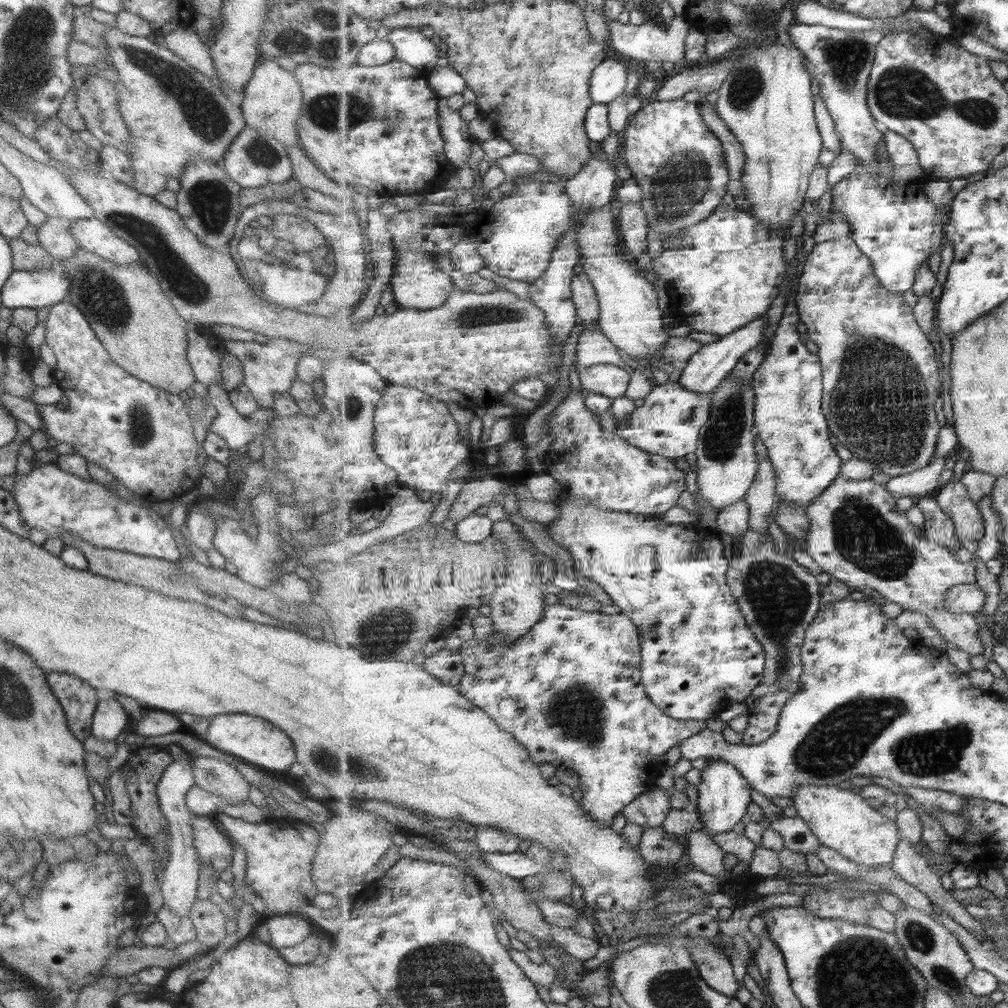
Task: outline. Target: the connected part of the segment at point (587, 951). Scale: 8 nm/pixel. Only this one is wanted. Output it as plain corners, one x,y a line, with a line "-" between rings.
551,925
551,928
553,928
555,942
582,962
595,958
599,952
599,947
604,943
601,938
590,939
579,935
574,927

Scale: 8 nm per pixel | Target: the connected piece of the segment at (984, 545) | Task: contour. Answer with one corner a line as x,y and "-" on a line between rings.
841,474
811,502
807,508
807,516
811,520
806,550
808,556
853,590
868,586
886,600
901,604
904,610
929,616
931,624
943,634
945,640
957,649
966,651
969,656
983,654
975,614
953,613
943,602
951,588
977,582
976,561
987,564
999,556
1003,519
993,509
991,493
978,506
986,522
986,532
978,543
977,558
971,562
960,562
952,548
933,543
923,529
908,519
906,511
896,511
895,496
885,486
873,481
848,480

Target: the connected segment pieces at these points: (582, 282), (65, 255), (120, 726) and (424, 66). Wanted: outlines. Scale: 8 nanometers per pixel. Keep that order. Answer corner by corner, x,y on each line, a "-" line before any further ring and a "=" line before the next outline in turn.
585,272
574,277
572,291
578,316
581,318
584,328
594,328
592,327
593,324
600,326
601,308
597,291
595,291
595,285
=
48,217
37,230
38,246
51,256
54,263
69,259
79,248
72,238
70,222
67,218
=
116,699
98,700
92,715
90,734
100,740
115,741
119,733
125,733
125,727
130,722
130,716
126,715
=
411,27
391,29
386,38
394,44
396,58
415,68
430,72
439,64
444,64
439,48
425,34
421,34
419,29

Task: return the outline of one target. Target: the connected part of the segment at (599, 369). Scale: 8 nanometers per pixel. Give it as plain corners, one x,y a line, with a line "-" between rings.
598,364
579,374
584,391
591,390
614,400
626,396
632,379
631,371
615,364

